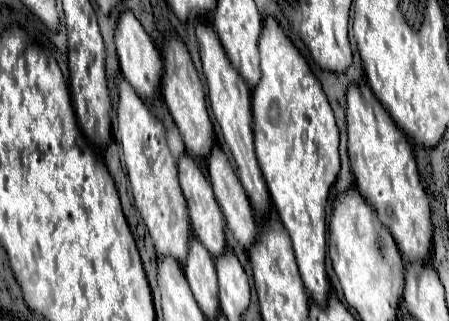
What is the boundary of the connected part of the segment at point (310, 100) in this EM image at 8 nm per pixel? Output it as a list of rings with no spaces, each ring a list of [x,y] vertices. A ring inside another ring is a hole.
[[[275,17],[263,21],[259,55],[261,81],[251,95],[259,167],[263,169],[273,207],[291,235],[305,289],[319,305],[325,305],[331,289],[325,271],[325,205],[339,173],[339,129],[321,83]],[[273,103],[277,103],[281,111],[277,125],[269,121]]]

